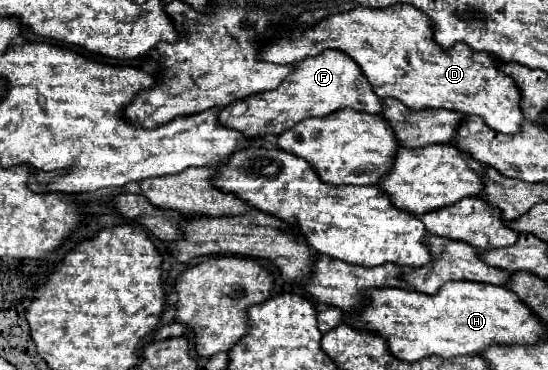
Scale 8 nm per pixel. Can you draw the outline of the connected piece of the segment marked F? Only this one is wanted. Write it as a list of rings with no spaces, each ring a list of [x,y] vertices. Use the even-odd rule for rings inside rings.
[[[327,49],[315,57],[307,57],[305,61],[293,63],[293,71],[287,75],[285,81],[281,81],[277,89],[249,95],[241,99],[241,103],[241,115],[233,115],[231,103],[219,113],[219,123],[223,123],[223,127],[243,133],[249,139],[265,137],[265,133],[281,135],[283,131],[307,117],[327,117],[329,113],[335,113],[345,107],[363,113],[379,113],[383,107],[381,99],[373,93],[369,81],[359,71],[359,65],[355,65],[355,61],[349,55],[333,49]]]

